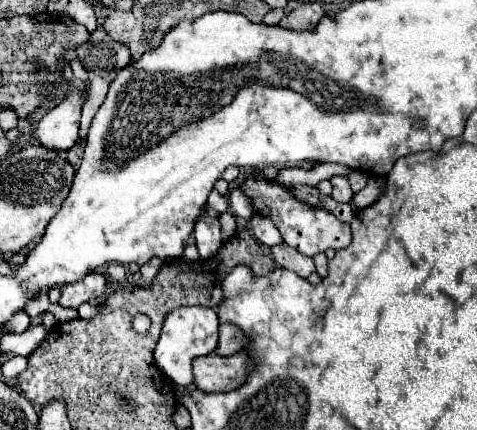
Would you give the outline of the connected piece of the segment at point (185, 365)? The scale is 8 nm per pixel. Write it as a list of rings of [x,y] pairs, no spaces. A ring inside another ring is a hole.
[[[188,306],[188,308],[172,310],[172,314],[168,314],[164,328],[162,328],[162,336],[154,350],[154,358],[162,372],[166,372],[178,386],[186,388],[194,382],[192,360],[198,356],[212,354],[216,350],[216,346],[218,346],[218,316],[216,316],[216,312],[212,308]]]

